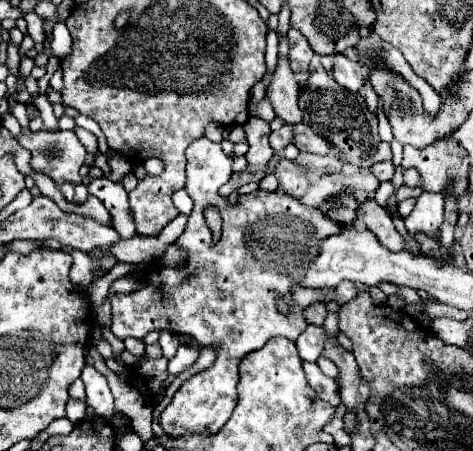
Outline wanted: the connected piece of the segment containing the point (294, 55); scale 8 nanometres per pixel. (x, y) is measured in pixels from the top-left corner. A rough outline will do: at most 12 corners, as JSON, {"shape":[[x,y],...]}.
{"shape":[[289,28],[289,64],[309,70],[313,50],[297,28]]}

